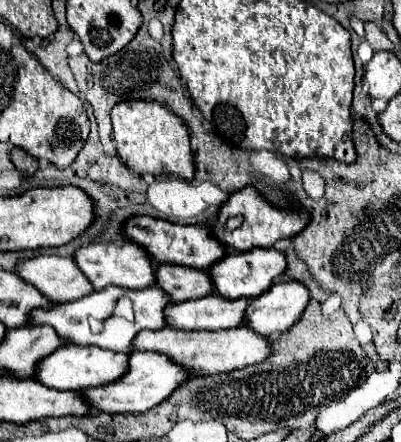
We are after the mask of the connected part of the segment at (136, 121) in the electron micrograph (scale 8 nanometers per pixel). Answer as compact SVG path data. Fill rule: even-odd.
M126 100L112 110L114 140L120 160L140 176L178 176L192 180L194 156L190 136L182 120L172 114L164 104L152 100Z

